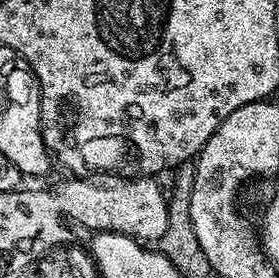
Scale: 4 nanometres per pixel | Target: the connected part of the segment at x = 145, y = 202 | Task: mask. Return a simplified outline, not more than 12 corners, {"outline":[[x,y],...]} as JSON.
{"outline":[[153,178],[64,181],[69,221],[157,242],[171,215]]}

